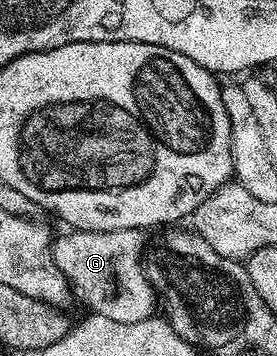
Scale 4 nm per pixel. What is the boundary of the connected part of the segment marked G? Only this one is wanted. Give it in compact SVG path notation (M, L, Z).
M143 229L67 233L53 241L54 261L66 275L73 295L79 296L93 315L112 318L112 322L144 322L155 315L156 293L144 267L148 236Z

